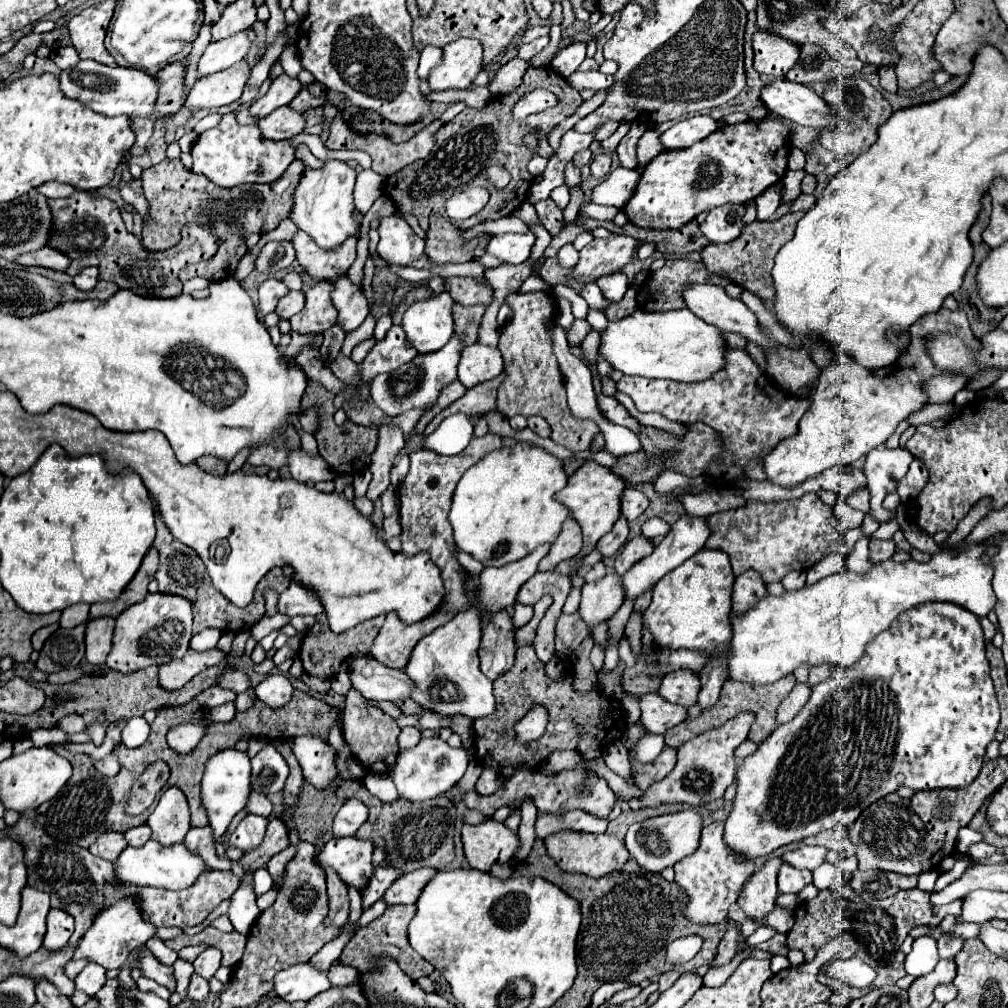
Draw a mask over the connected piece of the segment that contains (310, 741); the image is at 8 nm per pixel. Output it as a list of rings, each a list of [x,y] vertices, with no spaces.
[[[316,734],[292,738],[290,746],[302,766],[306,782],[316,788],[326,788],[332,784],[332,780],[338,776],[334,766],[336,750],[332,746],[322,742]]]

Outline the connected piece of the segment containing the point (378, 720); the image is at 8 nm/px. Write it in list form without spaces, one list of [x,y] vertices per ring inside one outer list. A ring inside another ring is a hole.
[[[352,688],[346,694],[346,706],[344,706],[344,738],[352,746],[352,754],[358,760],[368,760],[368,762],[364,762],[364,766],[370,772],[388,774],[392,770],[392,766],[396,762],[396,756],[400,752],[400,748],[398,748],[398,732],[400,732],[398,722],[392,716],[384,714],[370,700],[364,700],[364,696],[360,696],[360,692],[356,692]]]

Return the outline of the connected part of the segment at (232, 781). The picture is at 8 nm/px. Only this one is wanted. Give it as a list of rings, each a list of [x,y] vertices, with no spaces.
[[[232,748],[232,750],[218,752],[216,756],[212,756],[212,760],[208,760],[206,772],[202,778],[202,802],[204,802],[204,808],[208,810],[210,826],[214,830],[214,838],[216,838],[216,854],[220,858],[226,858],[226,854],[224,854],[226,850],[218,838],[226,832],[232,818],[244,808],[248,794],[250,794],[250,758],[246,752]]]

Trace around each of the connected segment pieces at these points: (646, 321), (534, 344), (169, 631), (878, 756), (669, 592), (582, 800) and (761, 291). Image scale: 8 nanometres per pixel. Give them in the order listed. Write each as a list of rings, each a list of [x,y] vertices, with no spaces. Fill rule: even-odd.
[[[688,308],[682,310],[670,310],[670,312],[644,312],[636,310],[634,314],[610,322],[608,330],[602,334],[600,352],[604,358],[620,372],[630,376],[644,376],[644,378],[668,378],[678,382],[700,382],[714,376],[720,368],[726,366],[726,352],[728,344],[720,332],[720,328],[700,320],[694,312],[688,312]]]
[[[528,292],[528,294],[510,294],[506,296],[506,304],[512,310],[512,318],[508,324],[502,326],[500,330],[500,352],[504,358],[504,370],[506,370],[506,380],[498,388],[498,402],[496,408],[502,412],[506,418],[512,416],[542,416],[550,428],[552,428],[552,440],[556,444],[566,446],[572,452],[592,452],[592,442],[600,434],[600,428],[590,422],[590,420],[578,420],[572,416],[568,402],[566,402],[566,388],[564,388],[564,378],[560,372],[560,364],[552,352],[552,332],[548,330],[548,322],[554,318],[552,308],[554,308],[556,298],[546,292]]]
[[[148,592],[146,598],[126,608],[116,618],[112,650],[108,654],[108,668],[122,674],[130,674],[152,664],[160,666],[184,656],[192,640],[192,602],[182,596],[170,596],[164,592]]]
[[[928,602],[928,604],[920,604],[916,608],[910,608],[892,624],[890,630],[882,632],[880,636],[876,636],[868,644],[866,654],[856,664],[852,664],[850,668],[836,668],[828,680],[816,684],[812,688],[812,696],[806,702],[806,706],[790,722],[778,726],[758,746],[758,750],[754,754],[750,754],[748,758],[742,760],[742,764],[738,766],[738,774],[736,774],[736,782],[738,782],[736,798],[732,804],[732,812],[726,820],[726,828],[724,828],[724,842],[728,844],[728,848],[732,852],[736,852],[736,856],[740,856],[744,860],[754,860],[758,856],[766,856],[766,854],[774,852],[776,848],[780,848],[784,844],[808,838],[808,836],[818,834],[822,830],[852,824],[864,808],[868,808],[878,798],[882,798],[890,792],[896,792],[898,786],[908,786],[914,792],[932,790],[932,788],[968,786],[978,776],[978,772],[982,768],[986,746],[994,740],[998,722],[1000,722],[1000,708],[998,708],[994,684],[990,678],[990,664],[986,660],[986,650],[984,650],[984,634],[982,634],[982,626],[980,626],[978,618],[972,612],[968,612],[966,608],[960,608],[958,604],[952,604],[952,602]],[[828,732],[846,732],[846,754],[844,754],[842,734],[828,734]]]
[[[702,548],[688,562],[668,572],[652,590],[652,604],[642,614],[642,624],[652,632],[654,644],[664,650],[694,650],[708,656],[708,664],[700,670],[702,690],[698,702],[702,708],[716,704],[718,694],[728,680],[728,648],[732,644],[732,572],[726,552]]]
[[[470,762],[468,772],[466,772],[466,776],[462,776],[458,788],[460,788],[460,792],[464,792],[464,804],[470,810],[480,810],[486,816],[492,816],[504,804],[510,804],[510,806],[518,808],[524,798],[532,798],[540,812],[562,814],[562,812],[580,808],[580,810],[592,812],[592,814],[596,814],[600,818],[606,818],[612,812],[614,802],[616,802],[616,796],[610,790],[610,786],[606,784],[604,778],[598,778],[596,774],[586,772],[586,770],[578,770],[578,768],[562,770],[562,772],[556,772],[552,776],[544,776],[540,772],[516,772],[512,778],[502,782],[502,788],[498,792],[494,792],[490,796],[480,796],[476,792],[476,788],[474,788],[474,784],[476,784],[476,780],[480,777],[481,772],[482,767],[478,763]]]
[[[804,210],[800,212],[788,212],[778,220],[768,220],[768,222],[752,222],[742,228],[742,234],[738,240],[728,242],[728,244],[710,244],[702,250],[702,262],[706,262],[708,272],[718,274],[728,278],[730,282],[742,286],[744,290],[756,294],[762,300],[774,300],[774,284],[772,284],[772,264],[776,252],[794,236],[794,228],[798,220],[804,216]]]

